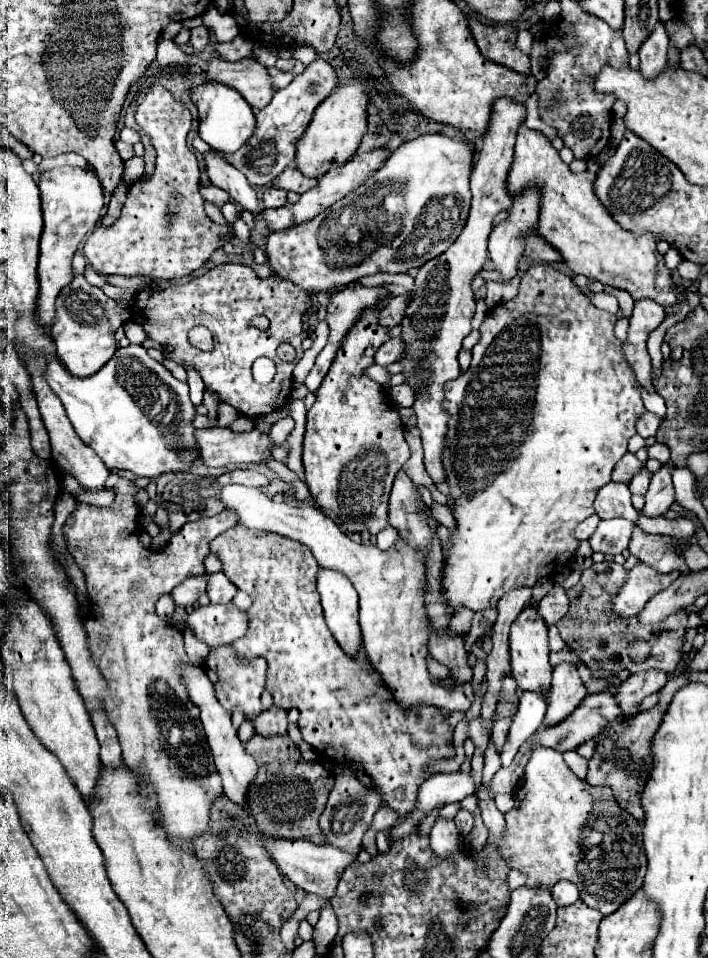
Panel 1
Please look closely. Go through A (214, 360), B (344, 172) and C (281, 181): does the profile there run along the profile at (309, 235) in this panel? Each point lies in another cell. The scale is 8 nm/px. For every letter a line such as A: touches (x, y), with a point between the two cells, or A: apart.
A: touches (293, 283)
B: touches (337, 201)
C: apart

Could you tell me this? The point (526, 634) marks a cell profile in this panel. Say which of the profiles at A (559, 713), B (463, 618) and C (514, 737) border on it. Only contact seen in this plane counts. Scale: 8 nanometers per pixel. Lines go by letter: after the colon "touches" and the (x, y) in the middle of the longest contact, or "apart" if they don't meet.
A: touches (551, 681)
B: apart
C: touches (533, 691)

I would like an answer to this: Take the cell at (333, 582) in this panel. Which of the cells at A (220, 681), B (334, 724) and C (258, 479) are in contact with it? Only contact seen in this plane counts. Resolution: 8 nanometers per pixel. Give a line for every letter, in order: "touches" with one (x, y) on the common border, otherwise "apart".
A: apart
B: touches (326, 622)
C: apart

